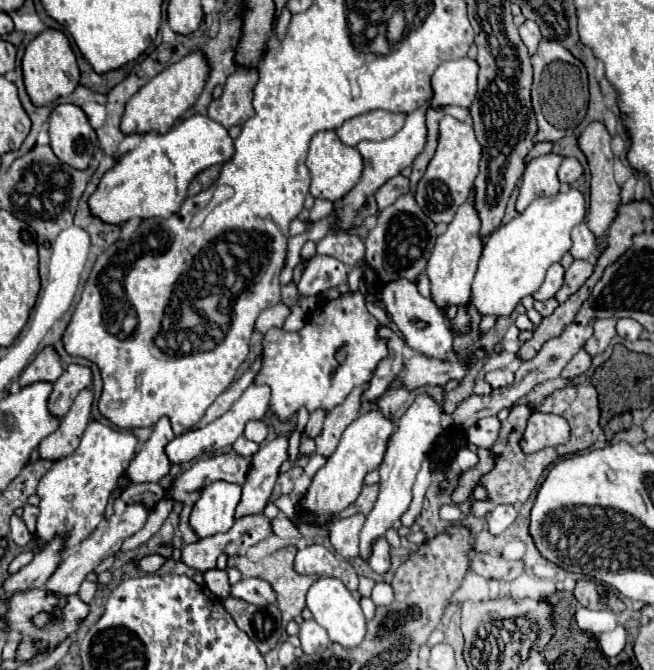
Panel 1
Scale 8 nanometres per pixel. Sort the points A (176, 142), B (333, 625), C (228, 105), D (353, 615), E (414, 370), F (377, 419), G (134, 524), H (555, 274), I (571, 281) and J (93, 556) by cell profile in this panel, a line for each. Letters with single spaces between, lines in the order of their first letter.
A
B D
C
E
F
G J
H
I

